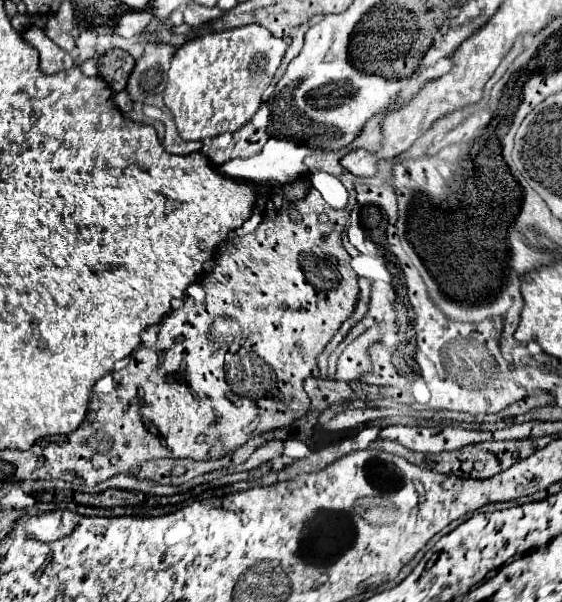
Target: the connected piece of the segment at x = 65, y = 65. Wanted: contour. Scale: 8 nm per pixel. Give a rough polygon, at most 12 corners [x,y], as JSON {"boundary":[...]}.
{"boundary":[[38,27],[24,39],[40,53],[40,69],[58,73],[74,66],[74,55],[58,47]]}

